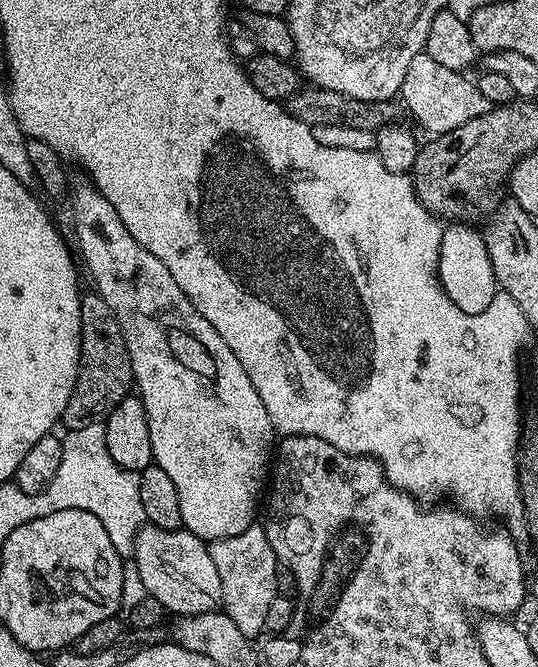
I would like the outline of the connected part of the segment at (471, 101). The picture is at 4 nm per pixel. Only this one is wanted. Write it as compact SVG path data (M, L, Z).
M422 51L410 61L410 66L406 66L406 78L398 96L406 112L422 127L429 128L429 133L449 132L462 126L462 122L470 122L470 118L486 114L490 107L488 100L482 98L482 90L478 90L475 82L466 77L464 72L455 72L439 62L434 62L430 54Z

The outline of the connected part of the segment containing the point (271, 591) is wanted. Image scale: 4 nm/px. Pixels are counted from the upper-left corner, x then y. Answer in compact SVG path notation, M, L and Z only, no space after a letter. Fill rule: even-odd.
M253 522L246 530L242 530L242 534L211 541L208 549L210 558L214 558L214 567L218 569L218 582L222 582L222 611L228 615L230 622L234 622L234 626L238 626L238 630L242 630L242 634L250 638L259 637L264 632L270 602L274 602L278 594L278 561L270 546L270 538L266 538L259 523Z

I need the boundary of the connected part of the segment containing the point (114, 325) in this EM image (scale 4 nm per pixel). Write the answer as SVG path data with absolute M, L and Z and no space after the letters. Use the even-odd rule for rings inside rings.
M85 291L80 298L80 361L74 390L70 394L70 402L66 402L62 417L64 428L79 429L107 420L114 406L125 400L133 388L132 359L126 350L122 326L99 292Z

